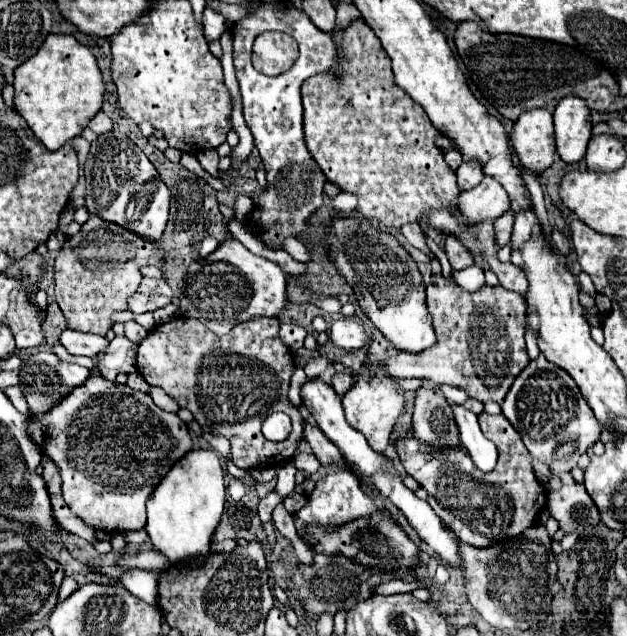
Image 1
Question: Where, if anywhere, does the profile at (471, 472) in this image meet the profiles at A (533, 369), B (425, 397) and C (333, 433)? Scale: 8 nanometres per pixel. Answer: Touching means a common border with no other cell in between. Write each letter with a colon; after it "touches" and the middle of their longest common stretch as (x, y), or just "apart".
A: touches (519, 434)
B: touches (432, 445)
C: touches (443, 521)

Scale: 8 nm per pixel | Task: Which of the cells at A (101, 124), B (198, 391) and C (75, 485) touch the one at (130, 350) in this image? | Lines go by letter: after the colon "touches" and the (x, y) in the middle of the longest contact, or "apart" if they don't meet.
A: apart
B: touches (135, 357)
C: touches (102, 376)

